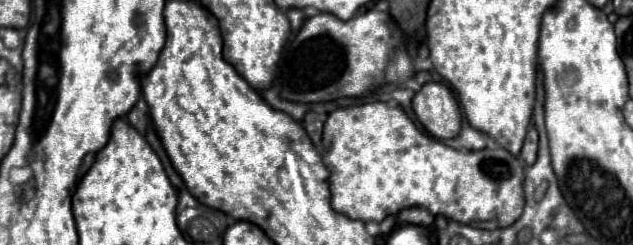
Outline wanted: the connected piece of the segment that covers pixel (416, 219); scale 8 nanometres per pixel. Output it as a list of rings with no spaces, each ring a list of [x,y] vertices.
[[[409,207],[409,209],[403,209],[403,211],[399,213],[397,221],[403,223],[403,225],[411,223],[411,225],[429,227],[429,225],[435,221],[435,217],[433,217],[427,209],[423,209],[423,207]]]

